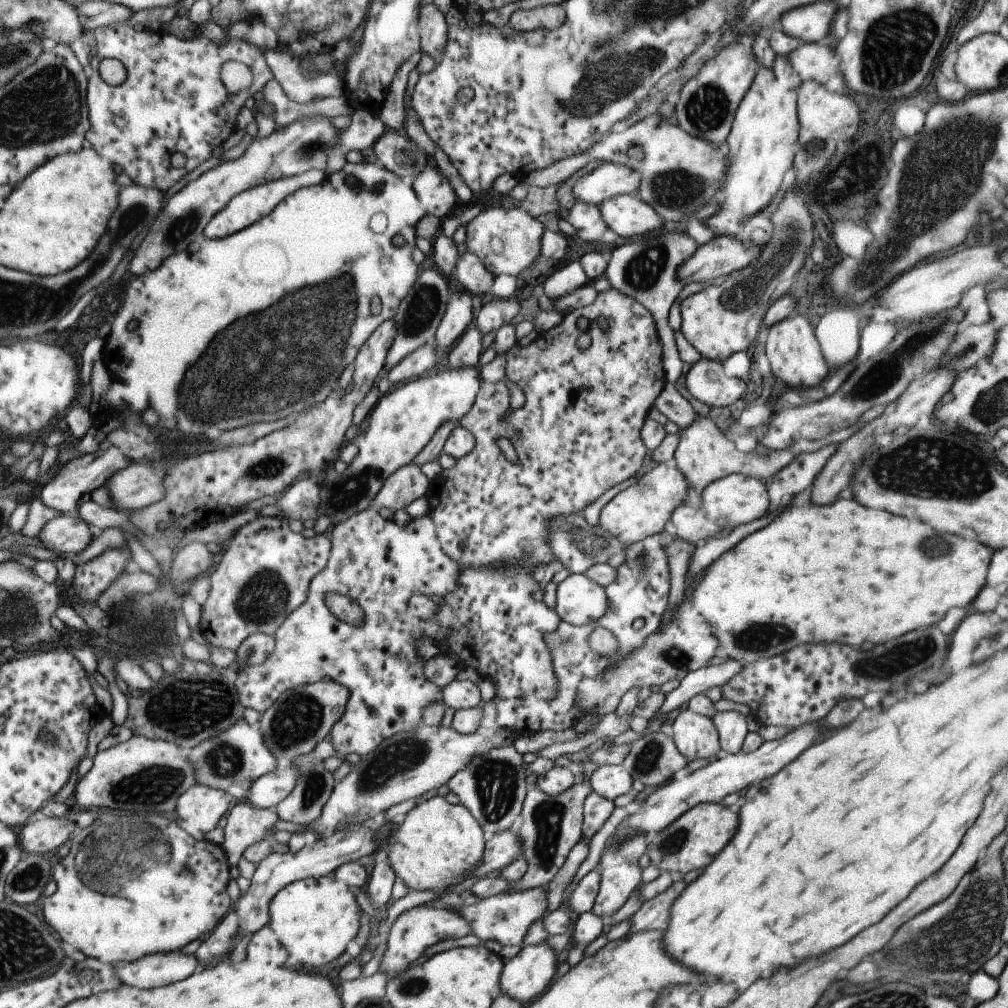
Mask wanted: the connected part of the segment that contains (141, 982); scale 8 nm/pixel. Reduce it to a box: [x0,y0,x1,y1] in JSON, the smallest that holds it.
[116,949,199,988]

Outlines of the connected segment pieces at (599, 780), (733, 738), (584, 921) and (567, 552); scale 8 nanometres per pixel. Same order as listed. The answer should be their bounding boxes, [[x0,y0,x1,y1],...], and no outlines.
[[590,764,634,801],[712,710,749,754],[568,910,608,967],[548,513,625,573]]

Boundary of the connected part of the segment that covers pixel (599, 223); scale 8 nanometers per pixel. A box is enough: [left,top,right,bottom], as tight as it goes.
[566,200,608,242]

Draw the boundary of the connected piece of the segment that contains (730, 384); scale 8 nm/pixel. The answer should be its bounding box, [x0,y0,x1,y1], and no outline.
[686,356,747,406]

